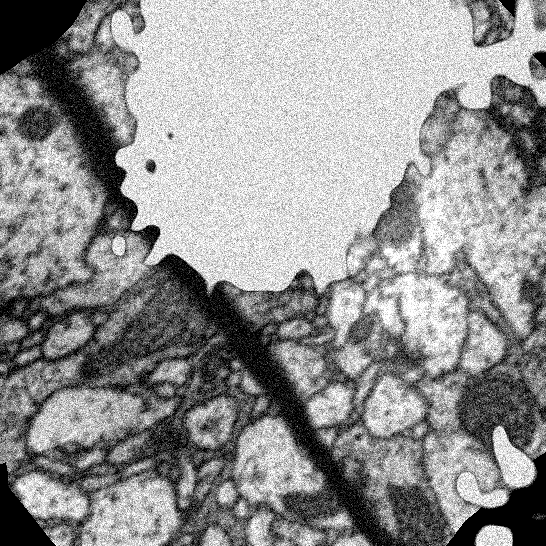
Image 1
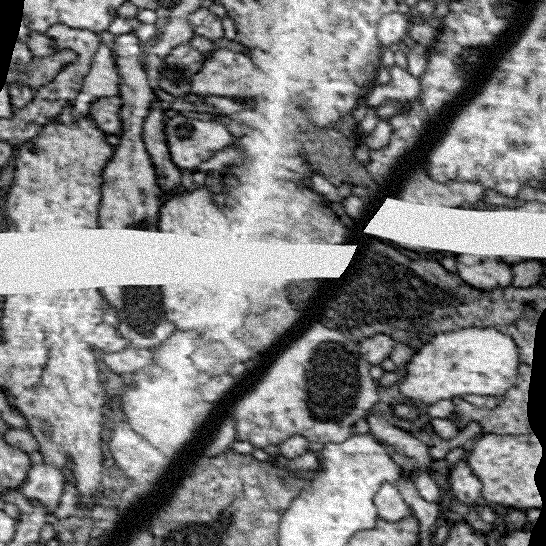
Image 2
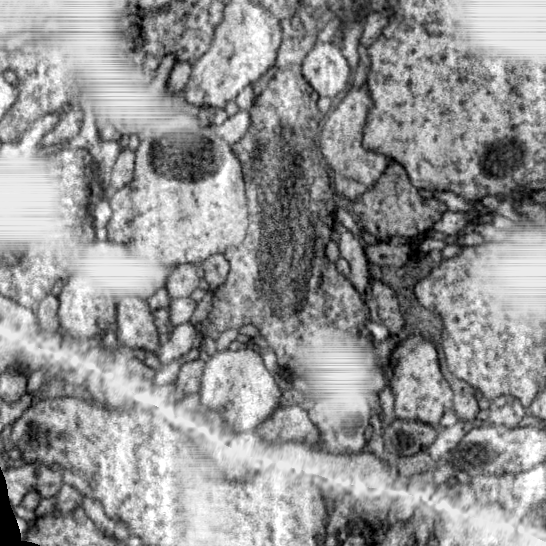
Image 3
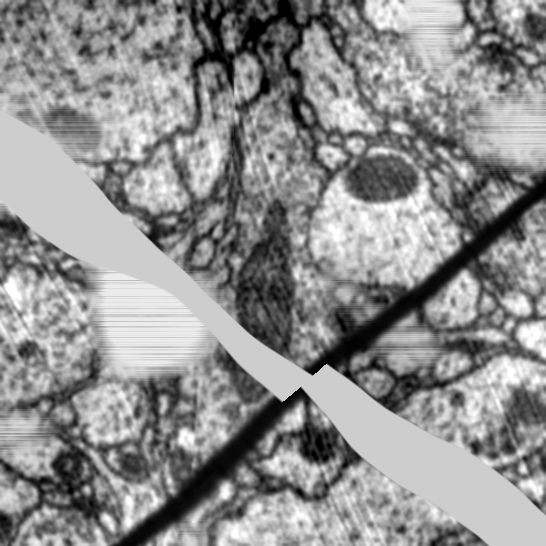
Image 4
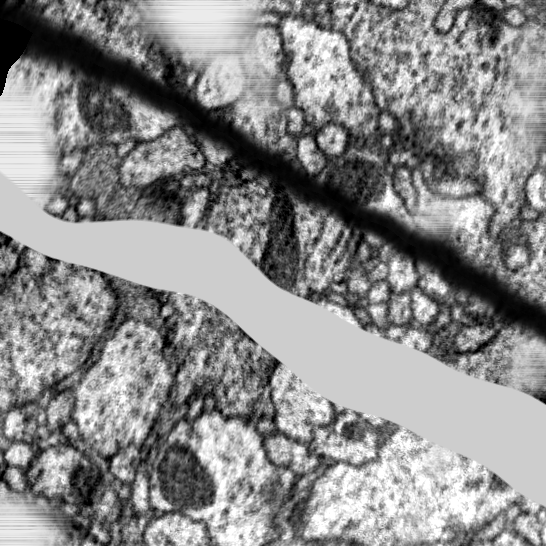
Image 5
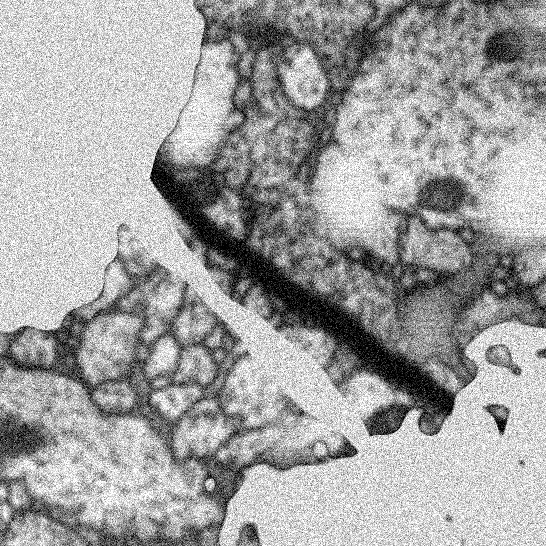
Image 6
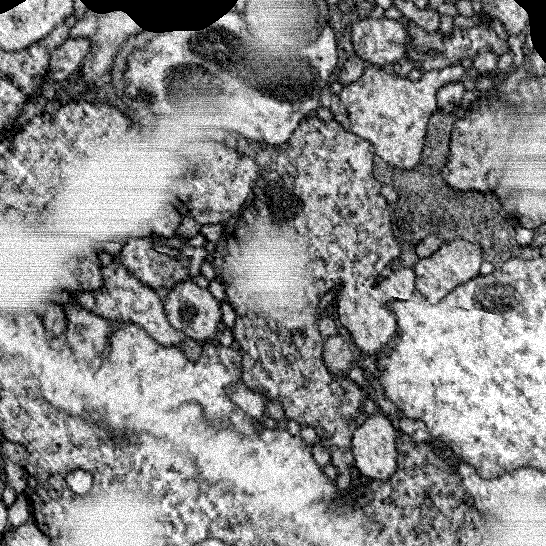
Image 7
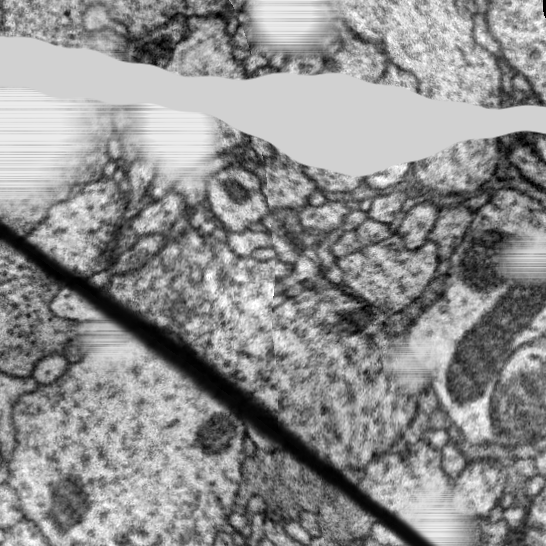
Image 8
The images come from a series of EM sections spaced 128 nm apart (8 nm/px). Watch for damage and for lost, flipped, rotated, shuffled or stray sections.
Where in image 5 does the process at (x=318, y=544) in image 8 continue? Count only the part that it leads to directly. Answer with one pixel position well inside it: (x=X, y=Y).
(x=4, y=260)

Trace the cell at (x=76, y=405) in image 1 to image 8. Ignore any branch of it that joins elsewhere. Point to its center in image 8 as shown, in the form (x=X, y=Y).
(x=73, y=243)

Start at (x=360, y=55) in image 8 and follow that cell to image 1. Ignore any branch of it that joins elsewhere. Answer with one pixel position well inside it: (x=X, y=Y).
(x=392, y=405)

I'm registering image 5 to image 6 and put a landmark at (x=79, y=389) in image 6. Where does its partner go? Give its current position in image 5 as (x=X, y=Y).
(x=503, y=329)

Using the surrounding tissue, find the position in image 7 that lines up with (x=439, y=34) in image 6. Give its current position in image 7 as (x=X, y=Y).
(x=526, y=432)

